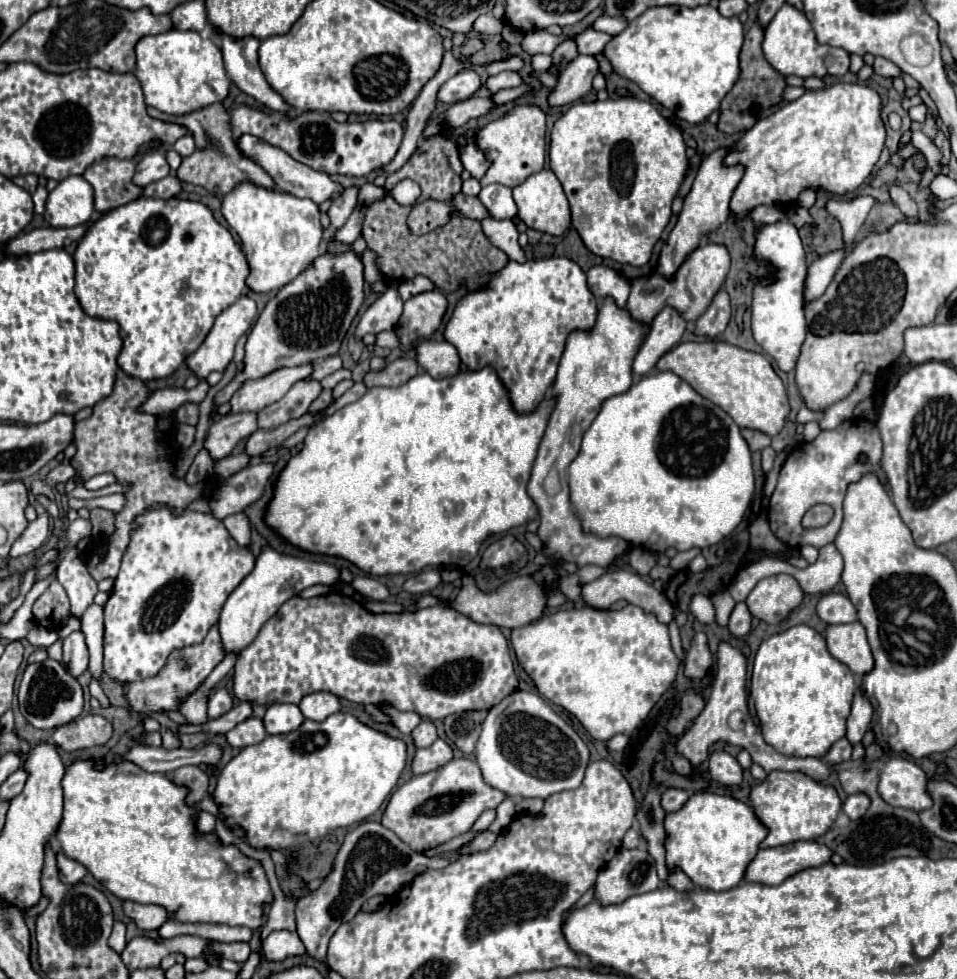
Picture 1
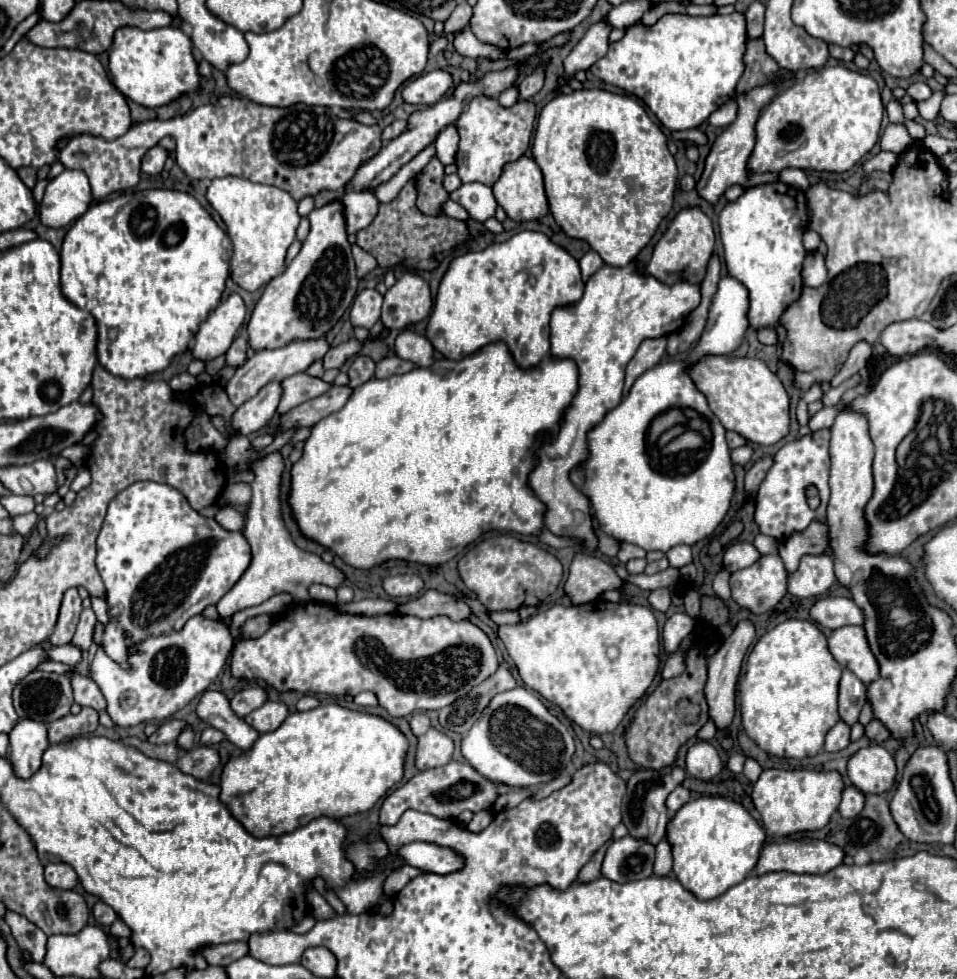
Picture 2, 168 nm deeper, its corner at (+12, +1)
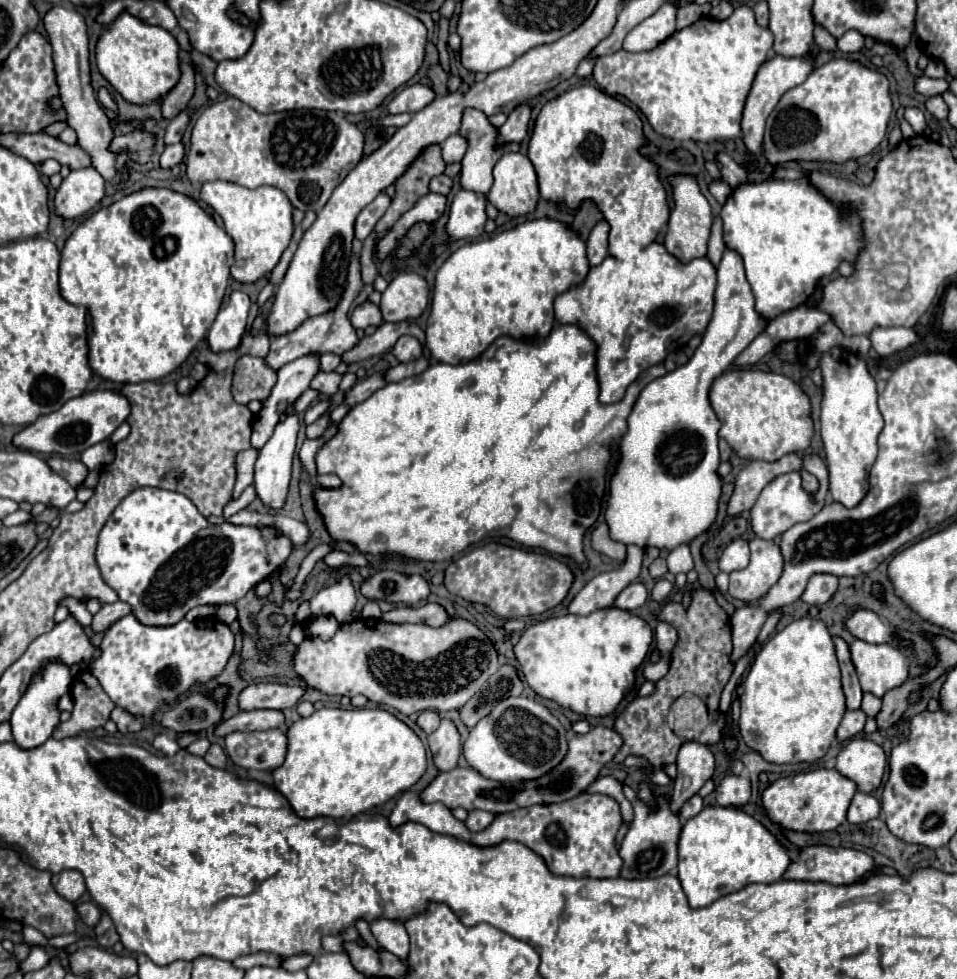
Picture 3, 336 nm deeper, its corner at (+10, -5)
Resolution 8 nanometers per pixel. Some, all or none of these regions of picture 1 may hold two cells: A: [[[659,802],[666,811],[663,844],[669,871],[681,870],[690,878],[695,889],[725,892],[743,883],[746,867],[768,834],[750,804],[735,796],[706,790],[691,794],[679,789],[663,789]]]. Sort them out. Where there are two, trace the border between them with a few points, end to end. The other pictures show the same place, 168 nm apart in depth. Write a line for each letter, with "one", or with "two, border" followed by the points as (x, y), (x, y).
A: two, border (691, 794), (678, 809), (666, 813)

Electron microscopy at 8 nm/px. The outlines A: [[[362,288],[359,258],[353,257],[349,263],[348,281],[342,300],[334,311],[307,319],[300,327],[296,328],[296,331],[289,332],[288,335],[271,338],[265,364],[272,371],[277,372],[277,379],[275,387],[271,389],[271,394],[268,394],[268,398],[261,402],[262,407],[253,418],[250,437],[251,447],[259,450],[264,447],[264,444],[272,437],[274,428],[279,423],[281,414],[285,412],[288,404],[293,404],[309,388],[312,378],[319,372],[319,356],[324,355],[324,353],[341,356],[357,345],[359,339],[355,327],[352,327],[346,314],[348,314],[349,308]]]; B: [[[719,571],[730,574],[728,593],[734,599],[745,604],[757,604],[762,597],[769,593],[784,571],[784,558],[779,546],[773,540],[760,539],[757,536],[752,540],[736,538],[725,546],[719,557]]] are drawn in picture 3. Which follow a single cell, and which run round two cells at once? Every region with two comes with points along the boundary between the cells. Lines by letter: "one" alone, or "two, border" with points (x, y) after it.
A: two, border (318, 356), (313, 354), (299, 356), (284, 364), (277, 372)
B: two, border (749, 540), (750, 555), (747, 565), (740, 570), (732, 570), (729, 573)

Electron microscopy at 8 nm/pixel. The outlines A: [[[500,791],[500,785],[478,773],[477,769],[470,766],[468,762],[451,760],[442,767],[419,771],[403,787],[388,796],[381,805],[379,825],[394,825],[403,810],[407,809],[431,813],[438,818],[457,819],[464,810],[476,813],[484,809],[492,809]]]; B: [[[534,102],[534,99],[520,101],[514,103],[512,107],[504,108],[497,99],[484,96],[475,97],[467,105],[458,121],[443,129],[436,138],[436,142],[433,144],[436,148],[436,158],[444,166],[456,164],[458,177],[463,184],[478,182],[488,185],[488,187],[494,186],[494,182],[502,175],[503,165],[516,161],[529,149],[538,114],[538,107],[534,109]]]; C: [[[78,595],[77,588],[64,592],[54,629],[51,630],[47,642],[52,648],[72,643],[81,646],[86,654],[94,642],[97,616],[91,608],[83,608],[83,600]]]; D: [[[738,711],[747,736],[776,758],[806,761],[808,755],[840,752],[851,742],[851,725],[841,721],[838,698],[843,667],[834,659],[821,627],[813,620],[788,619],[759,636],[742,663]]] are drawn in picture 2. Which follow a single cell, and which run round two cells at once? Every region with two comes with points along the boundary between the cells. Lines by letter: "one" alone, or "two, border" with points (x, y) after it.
A: one
B: two, border (455, 124), (458, 134), (458, 145), (454, 157), (455, 163)
C: two, border (83, 608), (80, 611), (71, 642)
D: two, border (840, 719), (825, 735), (822, 752)

